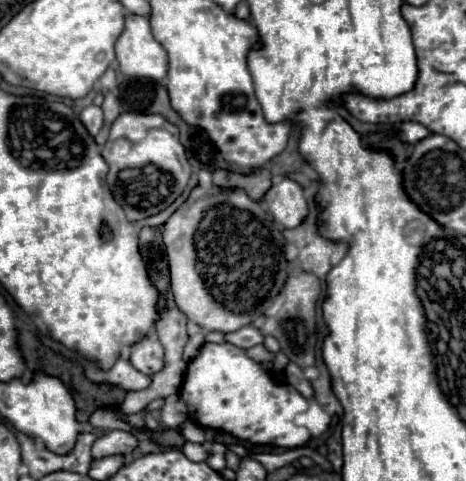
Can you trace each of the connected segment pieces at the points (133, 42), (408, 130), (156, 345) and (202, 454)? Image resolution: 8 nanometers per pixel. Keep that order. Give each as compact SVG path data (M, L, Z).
M126 15L124 31L116 41L116 61L128 77L148 77L154 81L166 77L166 51L154 39L148 17Z
M408 121L408 123L402 123L402 125L400 125L400 137L402 137L402 141L406 141L406 143L416 143L416 141L428 137L428 135L430 135L430 131L428 131L424 125L420 125L420 123Z
M146 337L140 343L132 345L130 363L144 375L154 375L164 369L164 347L158 339Z
M186 443L186 445L182 447L182 453L184 453L190 461L196 461L196 463L200 463L200 461L204 461L204 459L208 457L204 445L198 445L198 443Z

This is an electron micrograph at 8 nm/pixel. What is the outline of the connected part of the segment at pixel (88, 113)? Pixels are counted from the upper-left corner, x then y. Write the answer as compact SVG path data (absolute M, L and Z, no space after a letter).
M86 107L82 113L80 113L80 121L82 125L88 129L88 133L92 137L96 137L96 133L102 129L102 109L100 107Z

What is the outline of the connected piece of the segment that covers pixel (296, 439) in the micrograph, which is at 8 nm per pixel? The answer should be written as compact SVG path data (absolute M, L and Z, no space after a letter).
M204 343L200 353L188 363L184 383L180 387L180 397L188 407L188 417L204 429L220 429L236 439L248 441L252 445L272 445L282 449L294 449L310 439L306 427L296 427L292 421L296 415L308 409L308 401L284 381L276 381L260 363L252 361L244 349L232 343Z

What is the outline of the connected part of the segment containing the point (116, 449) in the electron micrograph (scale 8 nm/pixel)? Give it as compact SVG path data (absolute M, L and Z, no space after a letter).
M110 431L102 437L98 437L92 445L92 457L98 461L98 459L104 459L104 457L110 457L110 455L126 455L130 453L132 449L136 447L136 437L132 433L126 433L126 431Z

